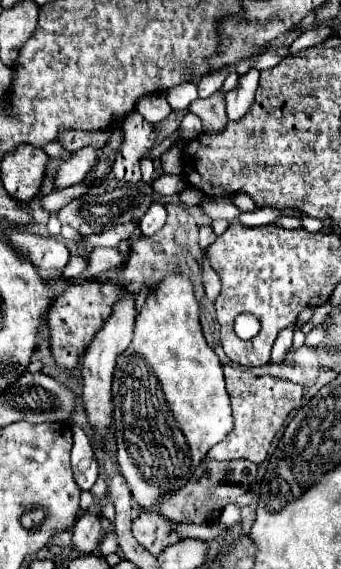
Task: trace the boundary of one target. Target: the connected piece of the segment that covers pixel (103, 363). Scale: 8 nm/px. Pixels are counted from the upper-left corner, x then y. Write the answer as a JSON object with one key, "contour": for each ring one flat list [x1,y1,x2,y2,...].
{"contour":[[125,287,123,295,113,305,111,315,107,317,103,327,95,333,91,345,87,347,87,351,83,355,83,403,85,403,85,411,87,411,87,417,89,417,89,423,97,431,99,439,103,437,103,431,111,425,111,417,113,417,111,379,113,379,115,359,117,359,119,353,123,353,123,349,127,349,131,345,133,331,135,331,135,317,137,317,135,293,129,287]]}

